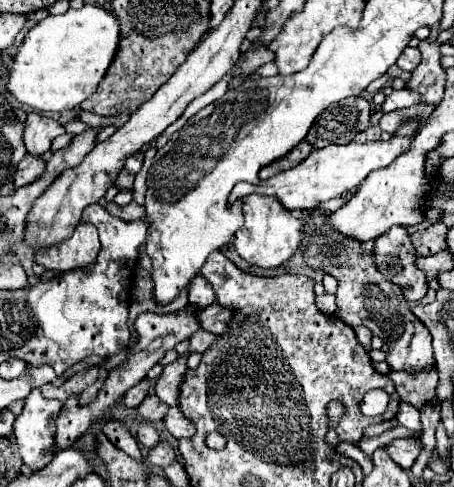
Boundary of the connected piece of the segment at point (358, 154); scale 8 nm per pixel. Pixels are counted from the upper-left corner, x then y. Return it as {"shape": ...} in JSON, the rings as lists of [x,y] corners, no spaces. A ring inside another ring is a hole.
{"shape":[[[390,137],[388,141],[366,141],[366,143],[348,143],[348,145],[328,145],[324,149],[314,149],[300,165],[294,169],[282,171],[266,181],[260,181],[260,185],[240,183],[232,189],[230,201],[236,201],[248,193],[258,195],[274,195],[280,199],[280,203],[288,211],[300,211],[300,209],[314,209],[320,203],[328,199],[336,199],[342,195],[348,195],[358,189],[358,185],[368,177],[370,171],[378,167],[390,165],[398,155],[406,153],[410,149],[414,137]]]}

